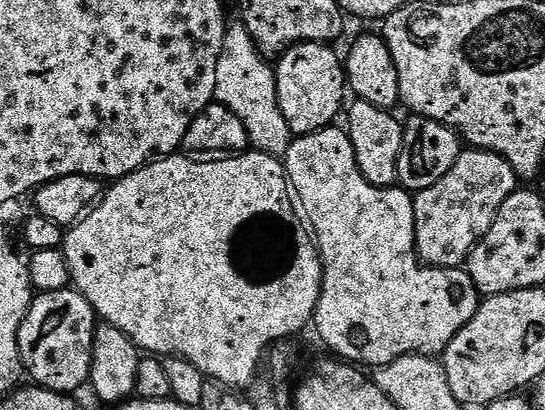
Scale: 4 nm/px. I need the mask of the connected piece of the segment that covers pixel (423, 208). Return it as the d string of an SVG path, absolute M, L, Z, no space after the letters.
M466 148L455 159L455 167L427 191L413 198L417 256L434 269L459 269L468 262L473 248L491 231L499 207L519 188L517 172L503 159L486 149Z

